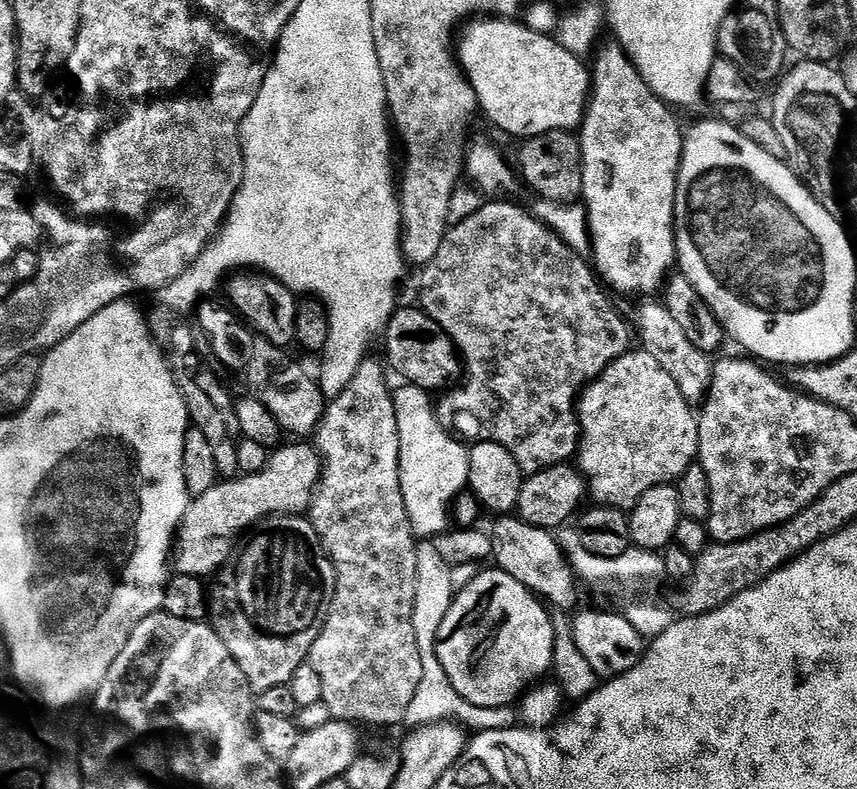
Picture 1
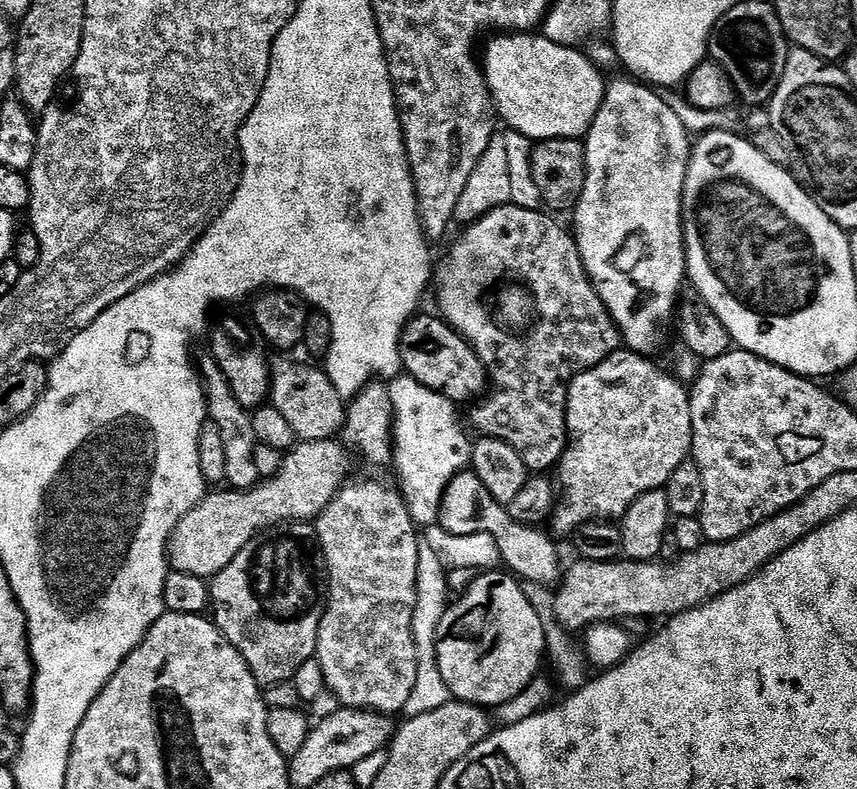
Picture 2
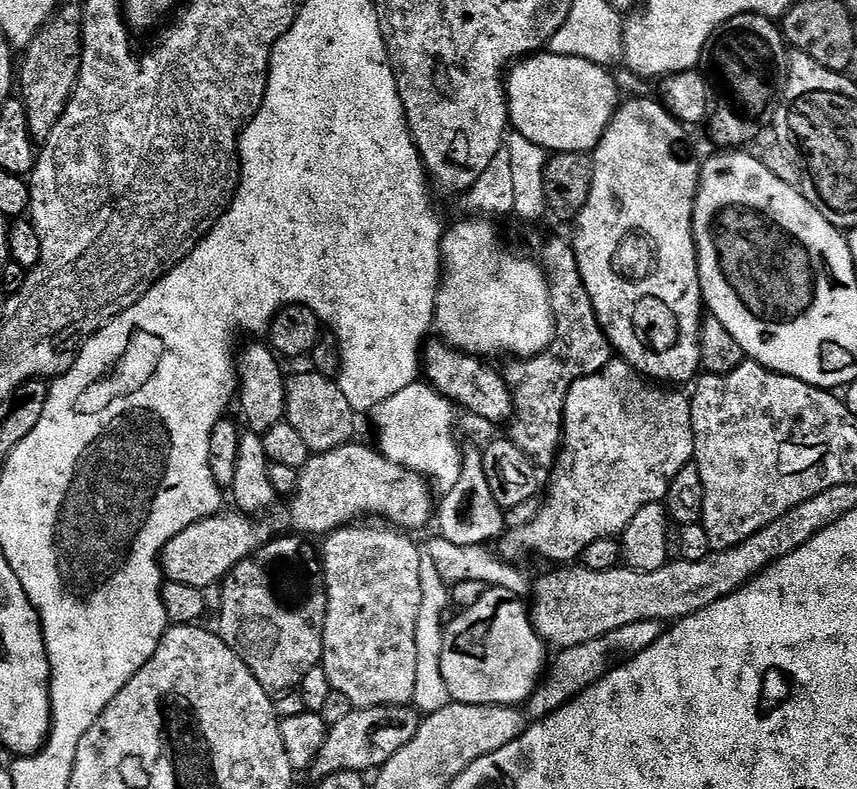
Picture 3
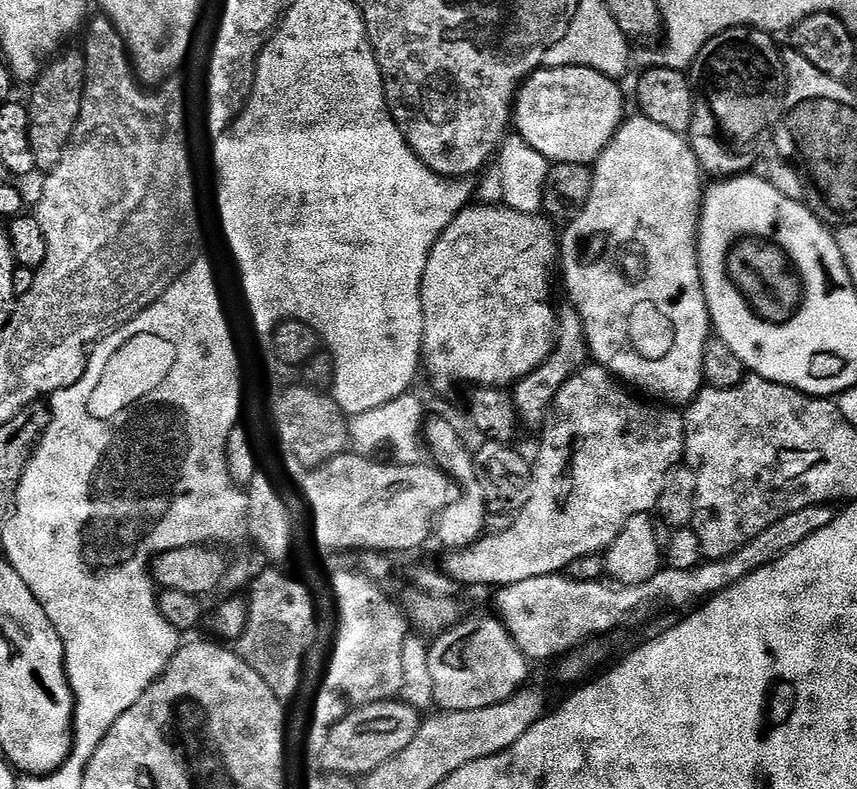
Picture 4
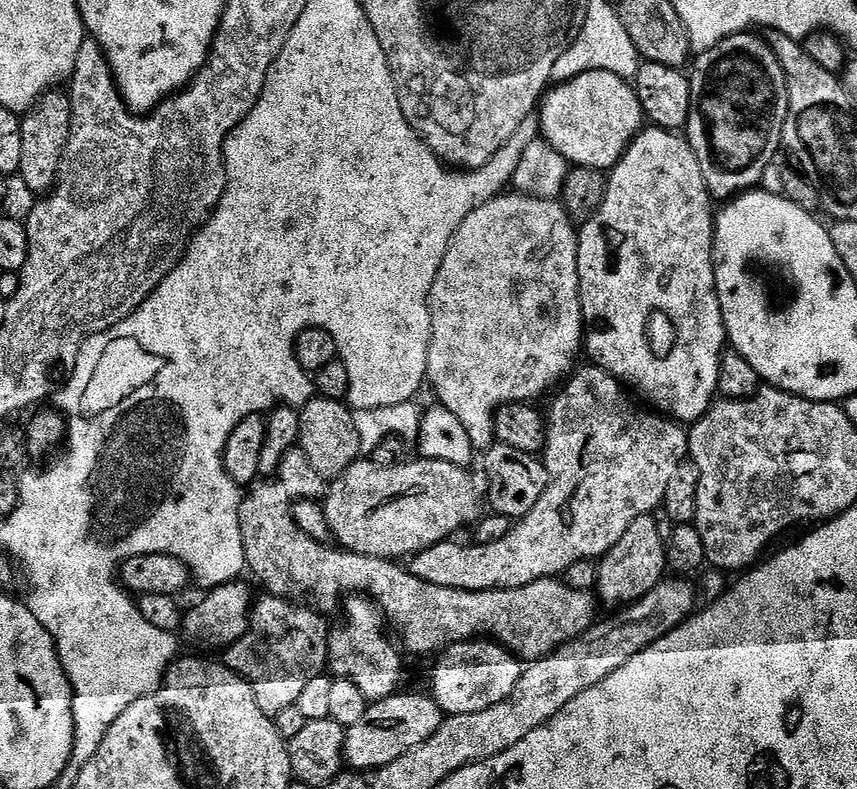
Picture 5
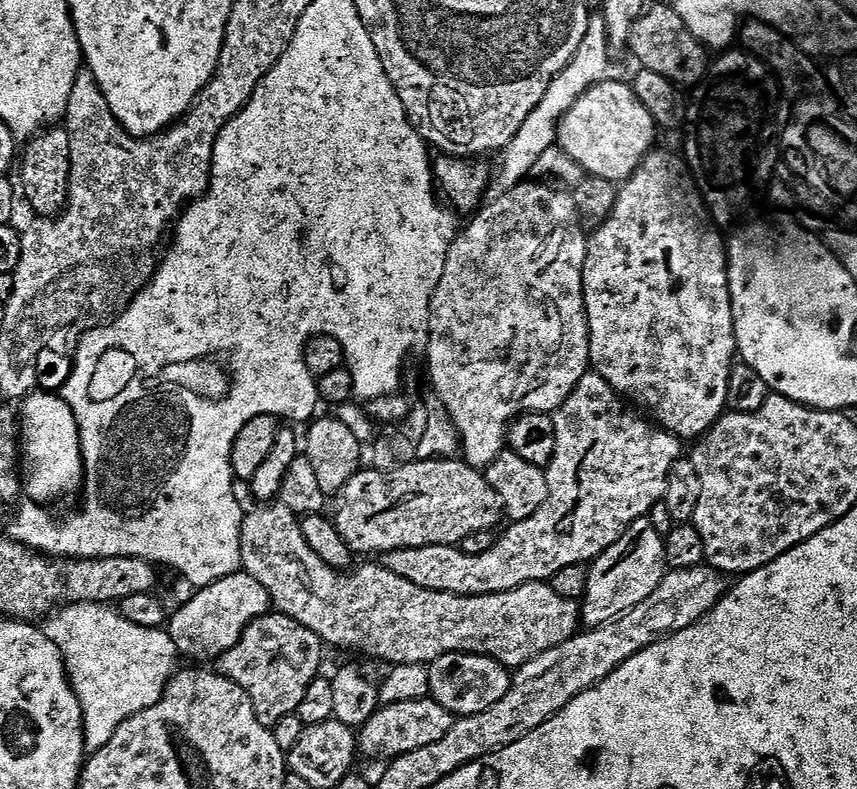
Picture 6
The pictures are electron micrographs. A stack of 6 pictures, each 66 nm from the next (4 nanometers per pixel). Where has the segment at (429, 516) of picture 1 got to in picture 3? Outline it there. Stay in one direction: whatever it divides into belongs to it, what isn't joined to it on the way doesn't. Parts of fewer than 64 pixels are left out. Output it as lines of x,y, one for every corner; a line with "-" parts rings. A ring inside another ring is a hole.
417,382
398,390
398,394
386,398
374,409
380,455
391,464
424,477
437,493
450,491
463,466
462,448
456,445
456,436
452,433
452,427
456,424
456,416
452,411
452,401
427,382

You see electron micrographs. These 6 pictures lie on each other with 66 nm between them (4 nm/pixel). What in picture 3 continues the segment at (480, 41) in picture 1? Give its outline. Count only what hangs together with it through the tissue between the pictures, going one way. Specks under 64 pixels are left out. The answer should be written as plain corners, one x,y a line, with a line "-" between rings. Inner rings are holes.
547,50
513,63
506,76
511,127
548,154
591,153
618,107
616,80
612,74
586,58
559,56

